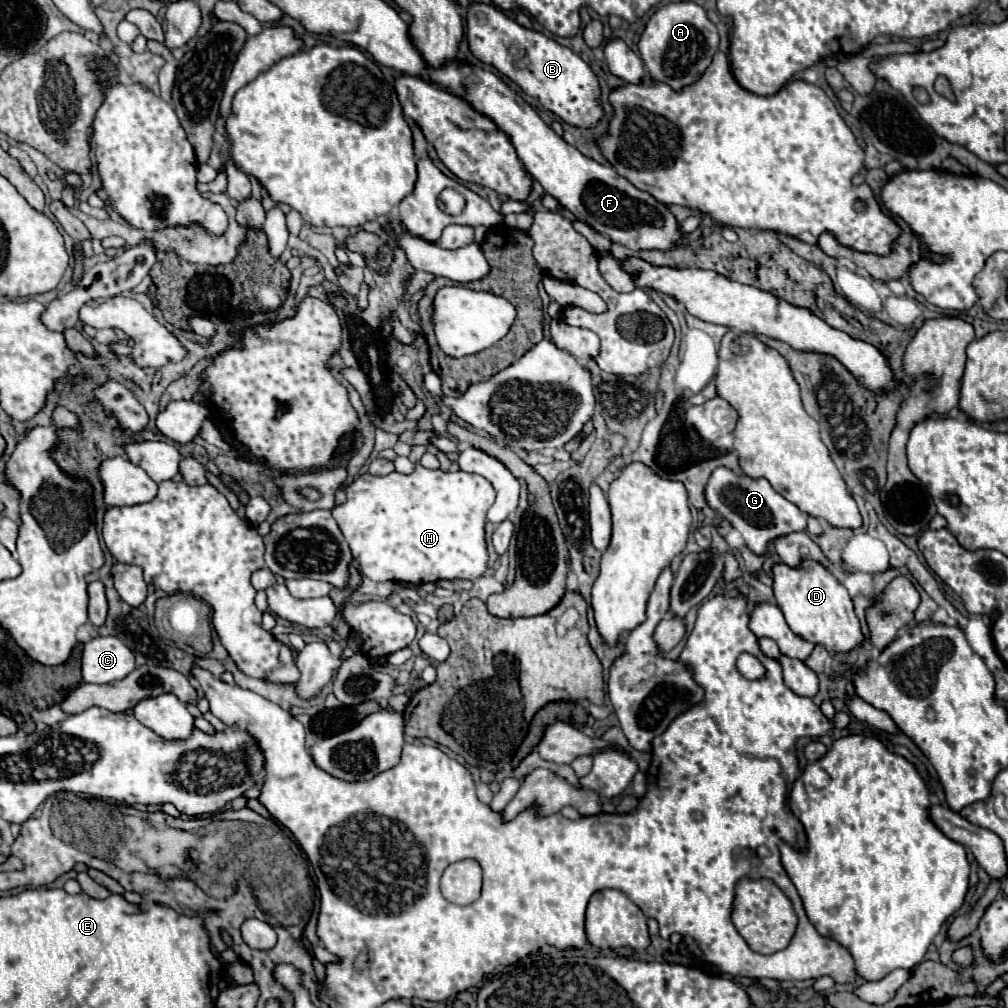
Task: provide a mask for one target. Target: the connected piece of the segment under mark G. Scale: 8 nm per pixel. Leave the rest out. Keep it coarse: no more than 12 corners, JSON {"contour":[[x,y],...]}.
{"contour":[[717,467],[705,499],[755,555],[807,517],[769,481]]}

